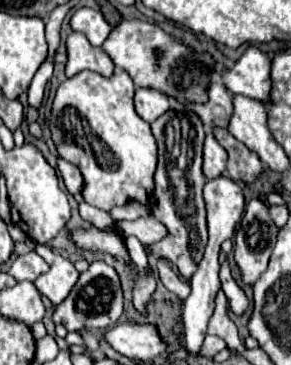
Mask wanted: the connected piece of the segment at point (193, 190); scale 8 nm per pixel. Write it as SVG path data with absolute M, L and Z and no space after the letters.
M170 108L158 120L150 124L152 134L158 144L158 168L154 174L154 204L152 214L168 228L168 236L156 244L150 245L154 256L164 256L174 262L182 278L190 280L198 270L198 262L204 256L208 242L206 228L206 204L202 198L202 188L206 178L202 174L202 144L204 144L204 126L198 114L192 110L174 110Z

